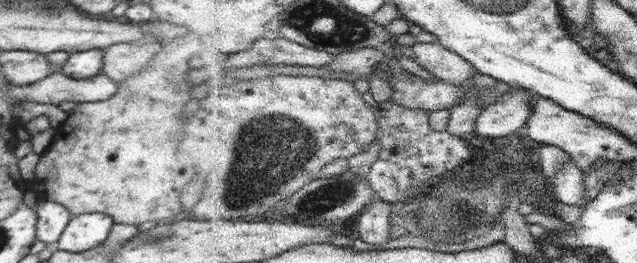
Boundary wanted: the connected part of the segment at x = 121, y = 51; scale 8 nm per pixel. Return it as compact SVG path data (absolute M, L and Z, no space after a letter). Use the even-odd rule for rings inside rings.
M144 41L108 46L104 49L102 70L119 84L145 68L161 47L159 44L153 45Z

